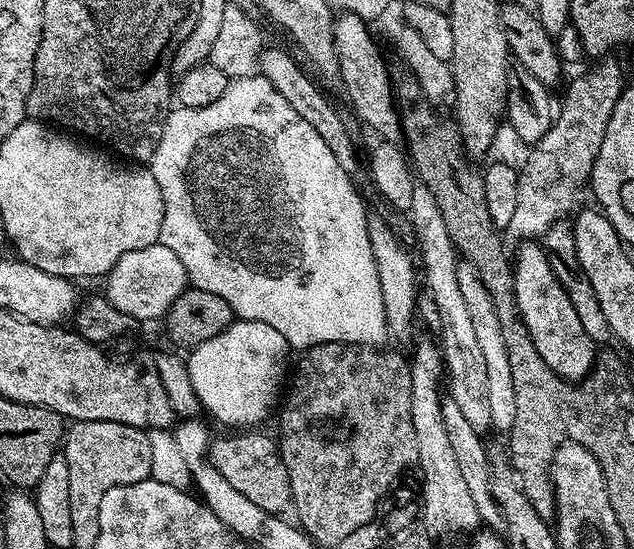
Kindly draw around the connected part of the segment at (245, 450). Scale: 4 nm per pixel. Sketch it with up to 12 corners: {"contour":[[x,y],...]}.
{"contour":[[237,432],[207,455],[235,492],[284,515],[293,493],[281,448]]}

